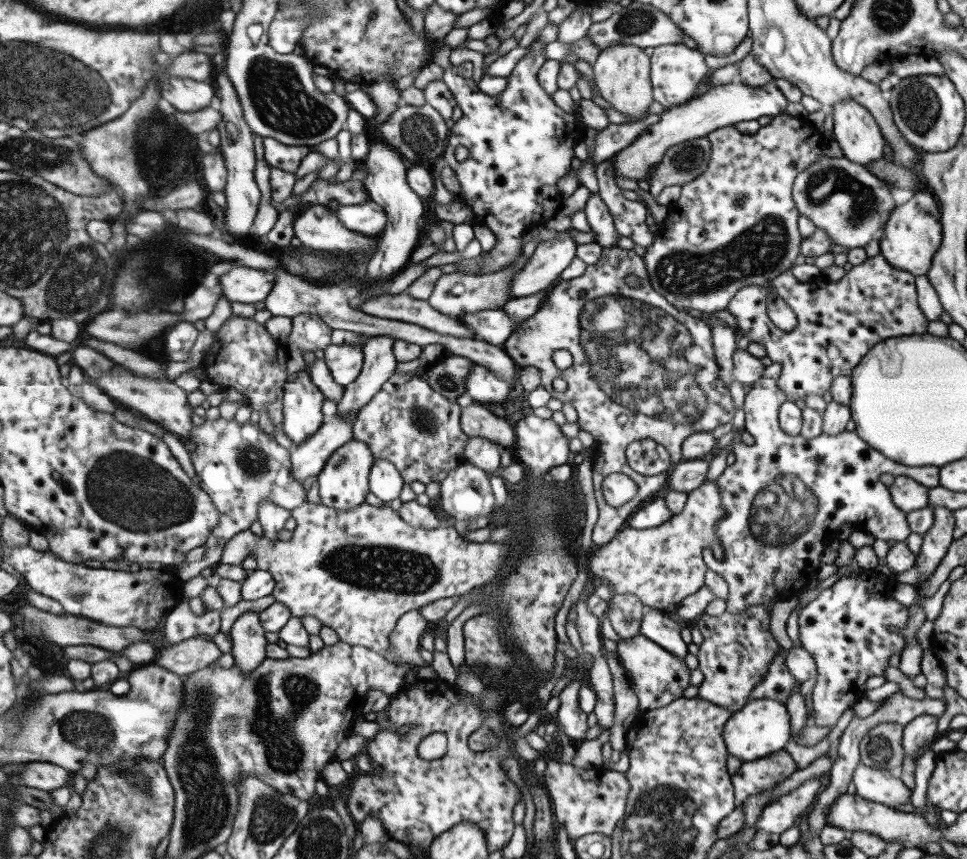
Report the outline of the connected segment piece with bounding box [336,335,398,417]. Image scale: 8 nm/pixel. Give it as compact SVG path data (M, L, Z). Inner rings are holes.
M370 335L363 344L363 367L354 382L345 386L343 399L337 404L341 417L356 415L370 399L380 392L381 386L395 372L396 360L393 346L395 338L390 335Z

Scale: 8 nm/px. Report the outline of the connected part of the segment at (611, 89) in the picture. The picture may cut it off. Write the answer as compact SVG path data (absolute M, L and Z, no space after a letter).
M623 44L610 46L599 52L592 68L599 95L606 102L609 102L612 108L616 108L618 112L630 117L629 120L635 121L639 121L649 114L648 108L655 101L655 98L650 78L651 60L644 53L644 49L631 44L628 46Z

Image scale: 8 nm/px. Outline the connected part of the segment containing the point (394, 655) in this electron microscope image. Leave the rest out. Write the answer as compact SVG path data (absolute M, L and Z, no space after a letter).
M419 608L406 611L390 635L390 651L384 655L384 660L396 666L406 664L416 668L424 667L426 663L420 655L420 641L426 628L428 620L421 615Z

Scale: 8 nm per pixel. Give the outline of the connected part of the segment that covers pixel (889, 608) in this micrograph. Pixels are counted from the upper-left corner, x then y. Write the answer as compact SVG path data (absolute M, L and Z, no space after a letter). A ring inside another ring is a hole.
M857 569L822 591L799 612L800 647L812 654L818 672L812 692L815 719L811 718L816 726L836 725L842 713L866 696L866 680L872 676L884 675L890 657L904 650L902 630L906 628L910 618L908 607L900 601L900 592L901 587L893 577L885 580L873 569Z

